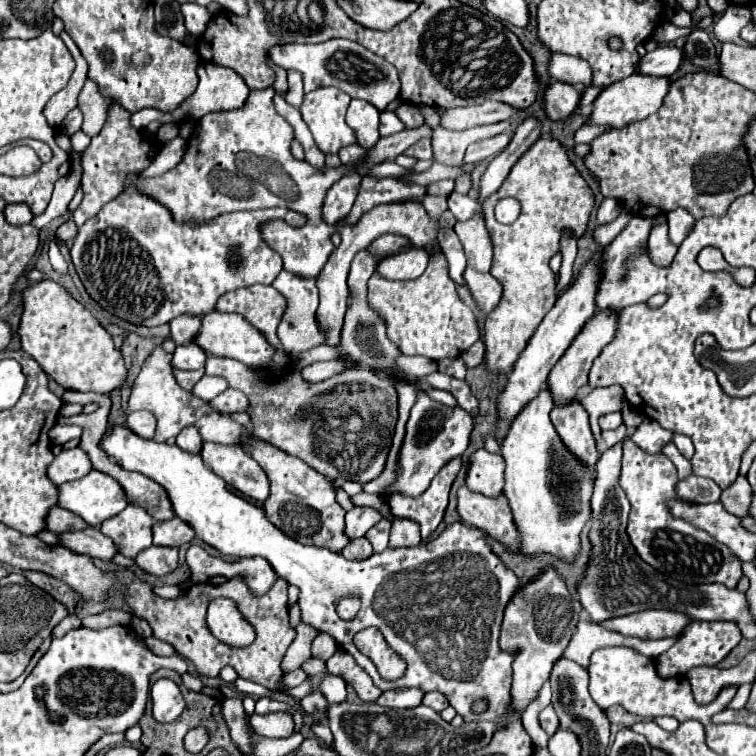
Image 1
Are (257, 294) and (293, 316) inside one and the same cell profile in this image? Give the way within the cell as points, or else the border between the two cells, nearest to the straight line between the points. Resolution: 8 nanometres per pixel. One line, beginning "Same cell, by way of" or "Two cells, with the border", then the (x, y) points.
Two cells, with the border (271, 285), (286, 299), (286, 308), (283, 312), (281, 323), (278, 325), (277, 334), (286, 353), (291, 357)

